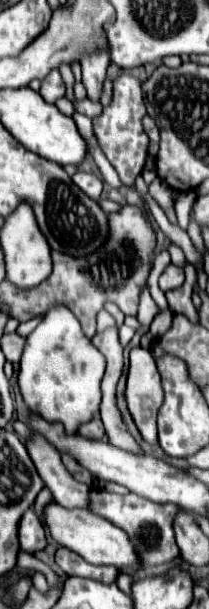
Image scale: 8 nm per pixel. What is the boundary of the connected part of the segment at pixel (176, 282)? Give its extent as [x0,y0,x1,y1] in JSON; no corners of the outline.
[160,265,184,293]

